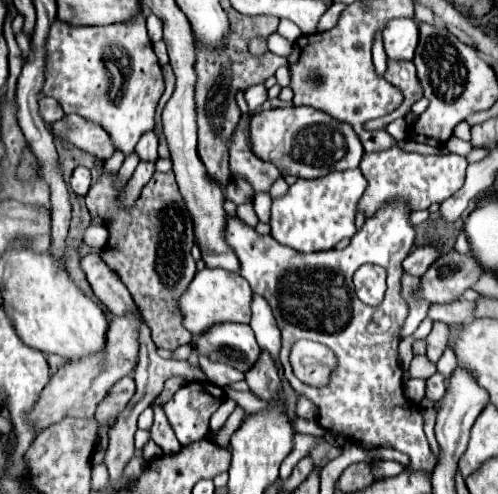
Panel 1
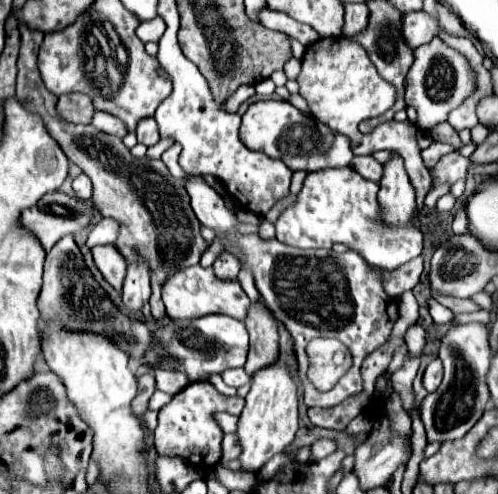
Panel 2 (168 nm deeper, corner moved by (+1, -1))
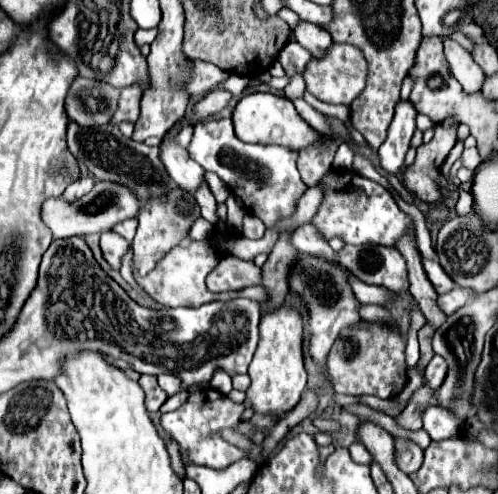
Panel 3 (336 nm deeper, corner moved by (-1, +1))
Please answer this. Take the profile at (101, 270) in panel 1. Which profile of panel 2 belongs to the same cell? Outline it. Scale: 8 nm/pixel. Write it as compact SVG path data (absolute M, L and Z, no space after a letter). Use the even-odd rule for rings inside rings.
M111 243L111 245L97 245L91 251L93 251L93 259L95 259L99 271L103 273L103 277L115 289L121 289L123 279L125 279L127 261L123 261L123 255L119 255L119 249Z

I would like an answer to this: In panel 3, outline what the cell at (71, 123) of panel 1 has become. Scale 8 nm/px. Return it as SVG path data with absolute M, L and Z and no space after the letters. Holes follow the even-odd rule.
M123 89L111 123L115 123L115 125L119 125L121 121L135 123L139 117L139 101L141 101L141 89Z

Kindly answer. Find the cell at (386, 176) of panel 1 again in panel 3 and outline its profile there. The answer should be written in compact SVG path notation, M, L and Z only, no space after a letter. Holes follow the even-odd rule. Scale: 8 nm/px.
M473 147L473 149L465 149L463 155L461 155L461 163L463 163L463 167L467 167L467 169L471 169L471 171L477 169L477 165L481 163L477 149L475 149L475 147Z

